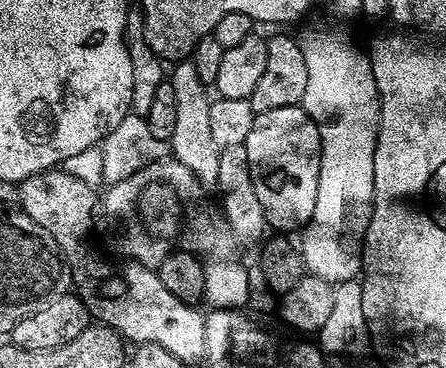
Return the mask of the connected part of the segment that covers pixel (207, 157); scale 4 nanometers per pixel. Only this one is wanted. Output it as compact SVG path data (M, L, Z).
M181 59L171 66L170 80L174 87L174 135L170 142L171 156L182 167L192 171L201 185L215 186L218 179L218 159L220 148L214 143L210 132L209 86L194 71L191 59Z

